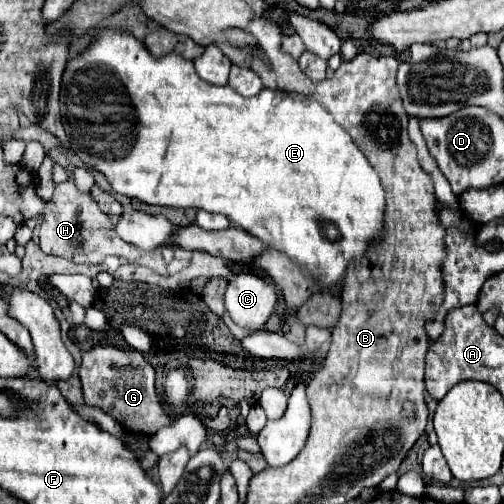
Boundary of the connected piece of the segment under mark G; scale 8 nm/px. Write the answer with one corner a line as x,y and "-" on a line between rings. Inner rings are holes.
106,346
92,348
82,354
80,366
80,382
84,388
84,400
90,406
102,408
106,414
114,416
126,430
142,432
146,436
154,434
158,428
168,426
172,420
162,410
154,388
154,368
142,358
142,354
134,349
121,350
-
126,370
140,370
136,376
128,376

